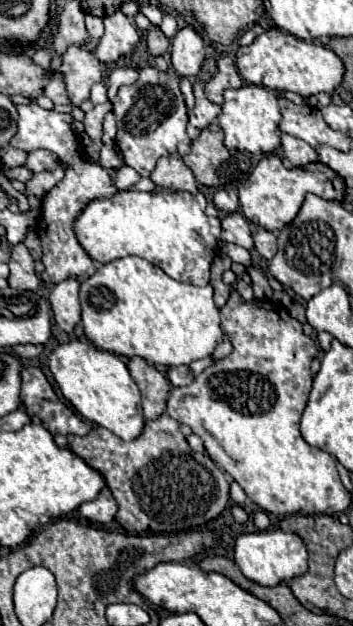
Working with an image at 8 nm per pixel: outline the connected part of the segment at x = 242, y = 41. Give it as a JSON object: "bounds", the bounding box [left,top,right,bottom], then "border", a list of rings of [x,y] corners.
{"bounds":[239,24,265,46],"border":[[[255,24],[248,28],[248,30],[239,38],[239,44],[240,46],[248,46],[250,45],[256,37],[261,35],[265,30],[258,24]]]}

